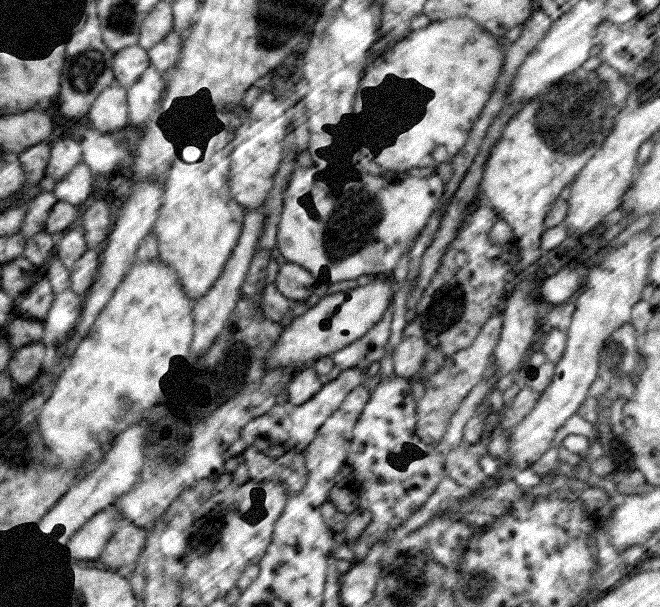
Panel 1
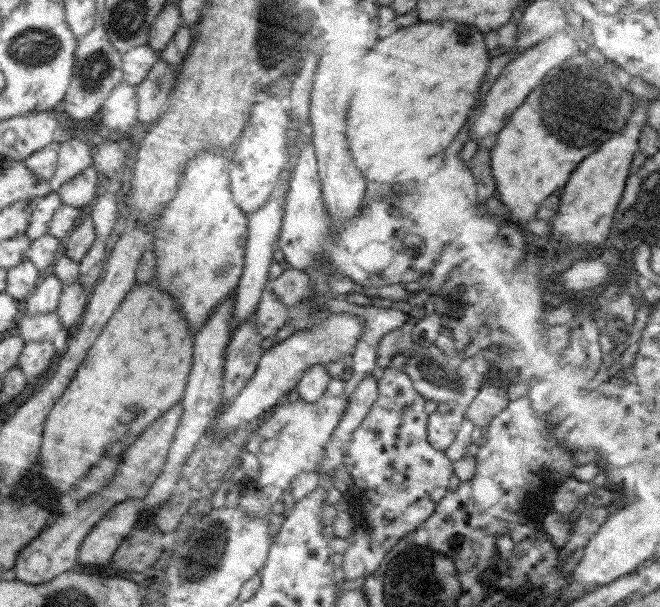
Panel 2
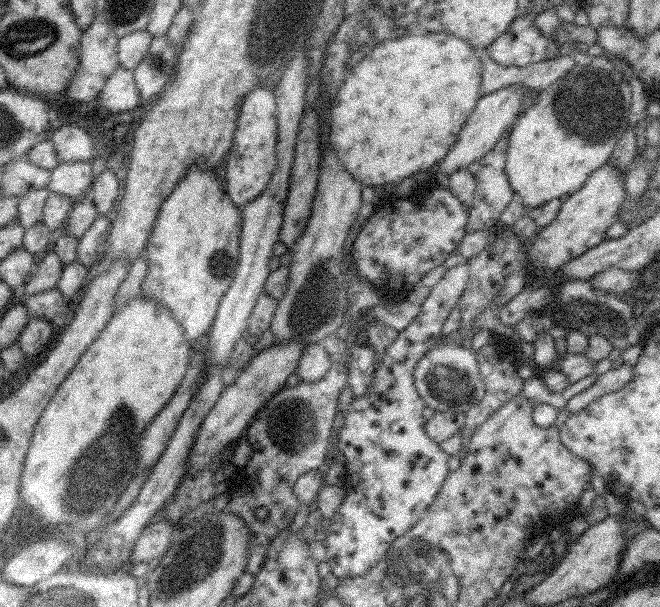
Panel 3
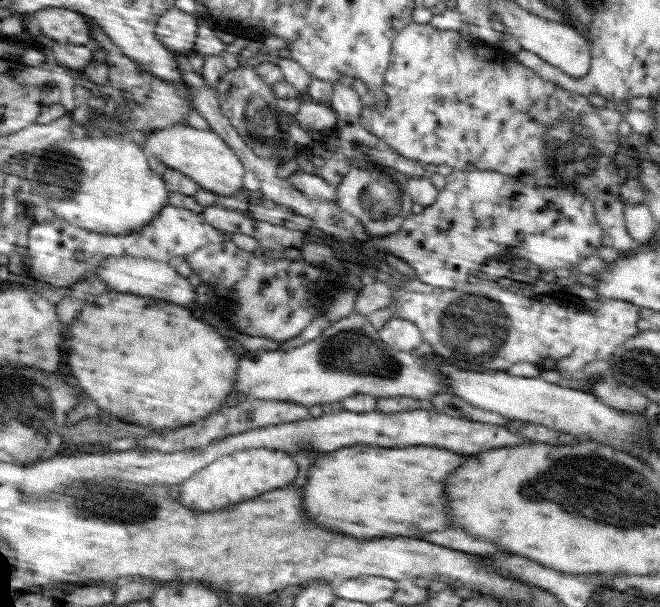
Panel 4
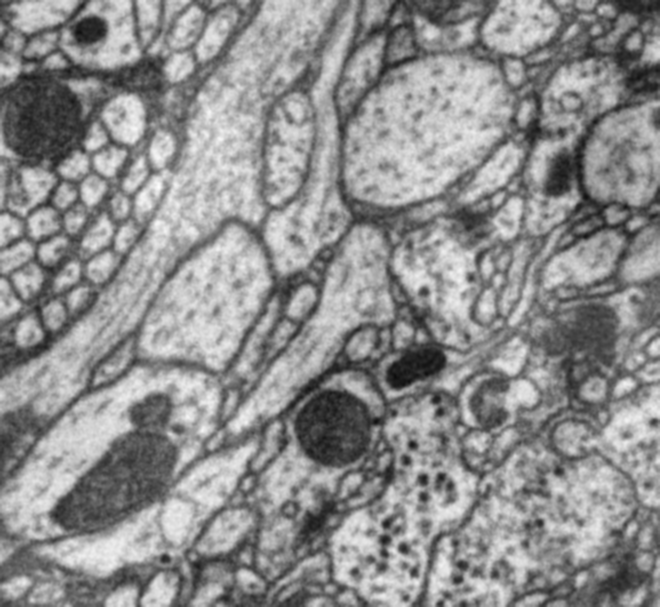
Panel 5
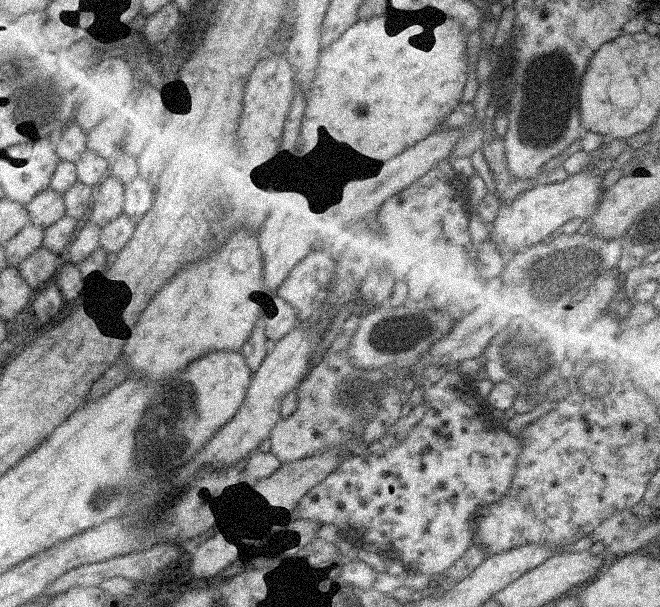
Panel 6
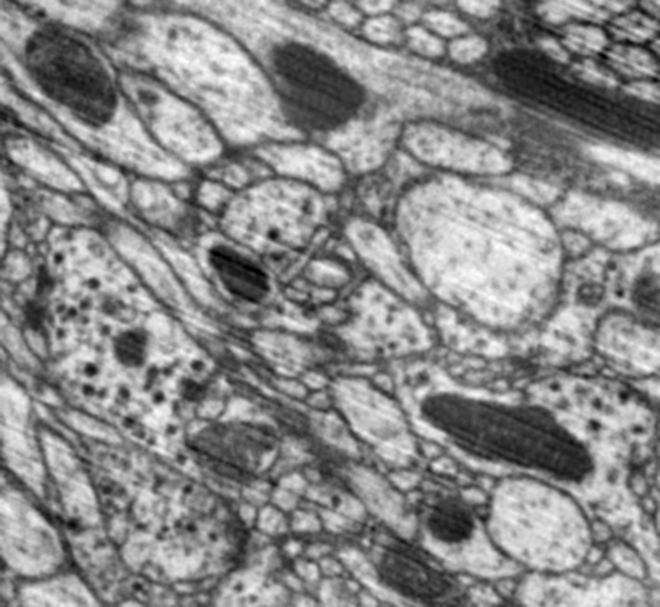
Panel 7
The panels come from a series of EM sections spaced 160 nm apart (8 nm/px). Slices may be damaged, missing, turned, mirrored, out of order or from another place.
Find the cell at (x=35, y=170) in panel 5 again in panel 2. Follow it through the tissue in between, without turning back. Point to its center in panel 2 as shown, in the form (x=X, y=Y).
(x=14, y=221)

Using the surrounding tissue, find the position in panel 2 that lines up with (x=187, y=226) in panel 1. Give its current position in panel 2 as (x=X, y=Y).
(x=191, y=232)

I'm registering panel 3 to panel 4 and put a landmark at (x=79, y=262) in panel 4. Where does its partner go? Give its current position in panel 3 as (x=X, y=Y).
(x=511, y=87)

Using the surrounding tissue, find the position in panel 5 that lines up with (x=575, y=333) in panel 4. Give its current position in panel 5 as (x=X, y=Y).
(x=281, y=517)

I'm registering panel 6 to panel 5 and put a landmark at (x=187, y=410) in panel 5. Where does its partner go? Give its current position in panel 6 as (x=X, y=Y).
(x=205, y=385)

